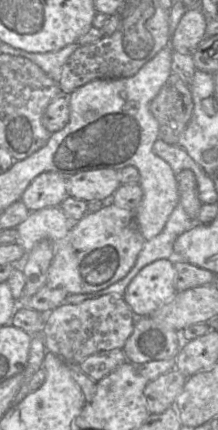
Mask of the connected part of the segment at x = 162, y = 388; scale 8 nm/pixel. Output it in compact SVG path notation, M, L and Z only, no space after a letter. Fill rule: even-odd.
M176 368L148 381L144 388L144 398L150 414L159 414L174 403L181 393L187 377Z

